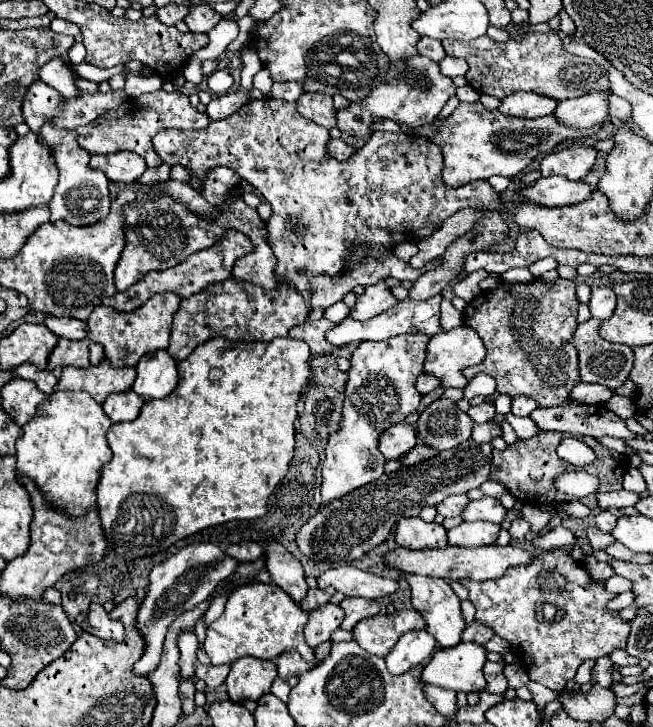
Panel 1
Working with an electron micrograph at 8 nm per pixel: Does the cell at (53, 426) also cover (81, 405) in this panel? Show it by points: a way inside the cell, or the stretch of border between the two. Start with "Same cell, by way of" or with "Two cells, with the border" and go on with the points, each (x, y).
Same cell, by way of (67, 418)

